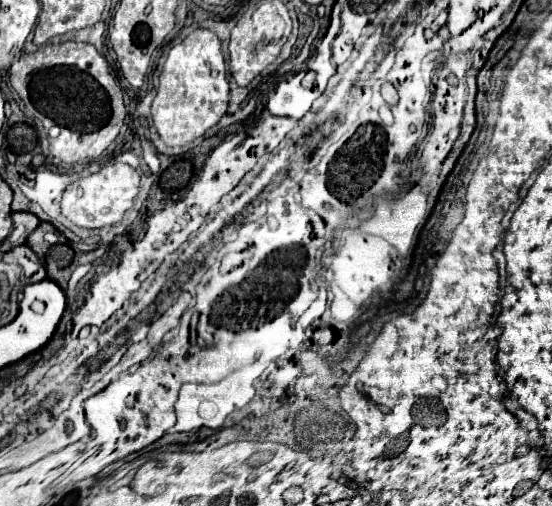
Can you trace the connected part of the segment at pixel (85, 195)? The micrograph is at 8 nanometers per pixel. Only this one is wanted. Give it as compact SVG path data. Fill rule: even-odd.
M126 163L106 165L98 173L82 177L66 187L66 191L62 195L62 203L60 203L62 215L68 221L72 221L74 225L88 227L88 229L114 225L132 207L134 197L138 193L138 185L140 185L140 175L134 167L130 167Z

